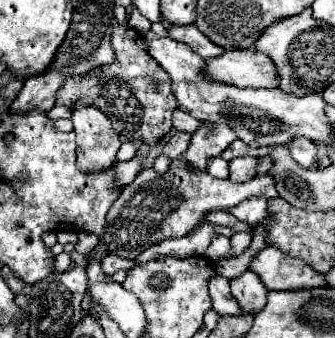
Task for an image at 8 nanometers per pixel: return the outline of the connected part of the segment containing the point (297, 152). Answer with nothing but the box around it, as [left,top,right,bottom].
[287,139,319,169]

